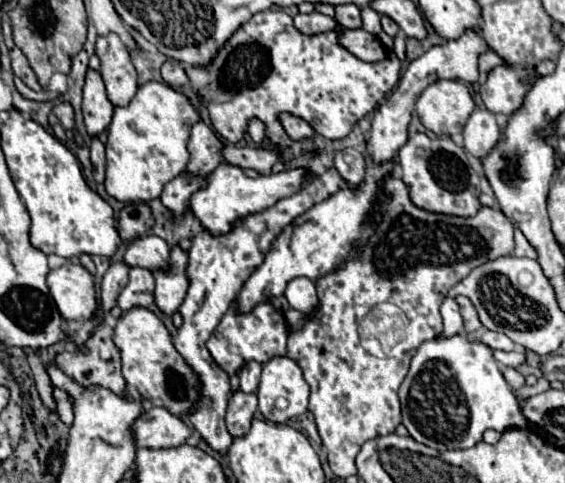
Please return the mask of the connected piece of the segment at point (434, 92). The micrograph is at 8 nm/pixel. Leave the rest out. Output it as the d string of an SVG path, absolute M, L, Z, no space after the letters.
M437 79L417 99L417 115L425 129L435 135L461 133L475 109L465 83L455 79Z

